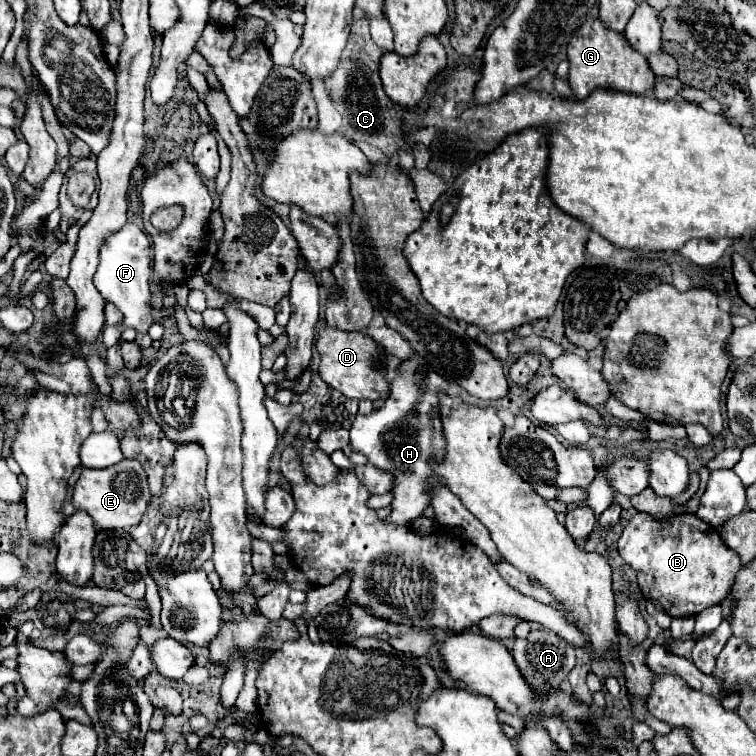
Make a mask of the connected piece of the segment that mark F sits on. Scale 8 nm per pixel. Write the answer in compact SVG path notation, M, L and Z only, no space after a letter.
M128 222L118 232L114 232L112 236L106 238L106 244L100 248L100 262L98 262L98 270L94 274L94 286L98 288L98 292L108 302L112 302L124 316L120 324L106 326L106 330L102 334L106 348L114 346L120 340L122 330L126 330L126 328L134 328L136 332L146 334L148 328L152 326L154 316L152 316L150 278L152 278L152 244L150 244L150 238L142 228Z

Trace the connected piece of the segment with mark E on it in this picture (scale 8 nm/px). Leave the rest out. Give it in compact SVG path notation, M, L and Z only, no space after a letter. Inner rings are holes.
M122 460L102 470L82 468L82 474L74 486L74 496L72 496L74 508L88 512L94 518L96 526L102 530L138 526L150 500L152 500L152 492L148 486L148 478L138 460Z

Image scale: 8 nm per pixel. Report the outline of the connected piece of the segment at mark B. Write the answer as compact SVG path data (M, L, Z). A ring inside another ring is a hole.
M638 512L622 530L618 552L638 572L644 598L662 604L672 618L696 616L708 606L720 604L740 570L738 554L724 544L710 524L694 514L656 520L646 512ZM676 536L680 536L680 542L674 540Z

